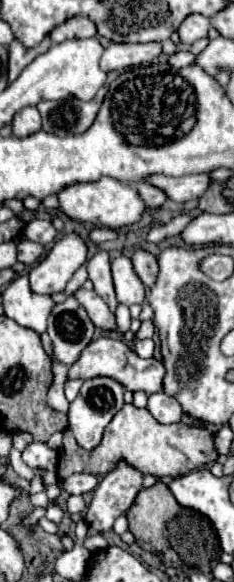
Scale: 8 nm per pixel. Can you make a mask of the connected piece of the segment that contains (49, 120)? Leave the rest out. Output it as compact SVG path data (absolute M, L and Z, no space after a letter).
M101 88L89 102L81 102L77 98L67 98L59 102L39 102L37 110L43 118L43 130L57 136L83 134L93 124L105 94L107 88Z

